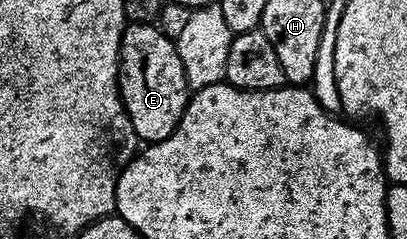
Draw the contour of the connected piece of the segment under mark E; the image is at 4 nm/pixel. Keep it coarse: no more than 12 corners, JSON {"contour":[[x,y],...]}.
{"contour":[[129,24],[120,99],[137,138],[166,139],[190,90],[176,42]]}

